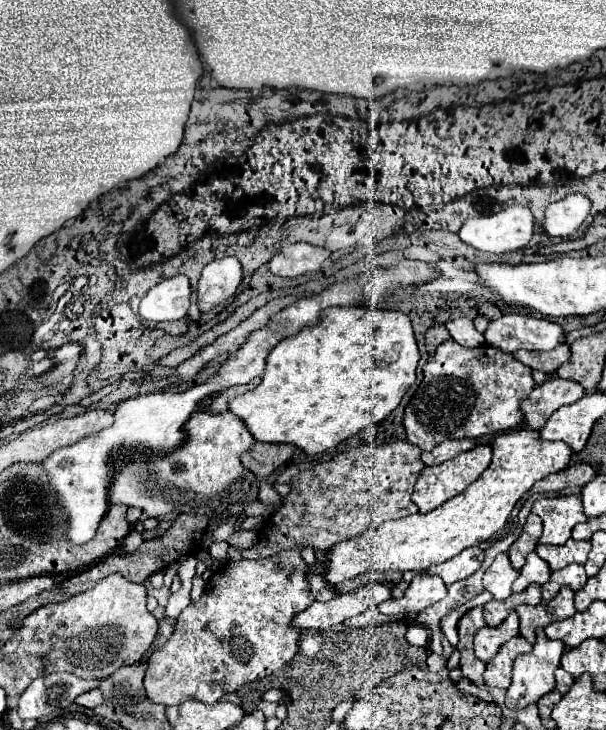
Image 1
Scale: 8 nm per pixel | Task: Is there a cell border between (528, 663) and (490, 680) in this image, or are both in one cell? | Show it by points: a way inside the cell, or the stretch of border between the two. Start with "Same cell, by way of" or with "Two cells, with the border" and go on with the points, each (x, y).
Two cells, with the border (506, 689), (509, 688), (512, 682), (512, 669), (516, 659), (523, 654), (531, 652), (533, 645)

